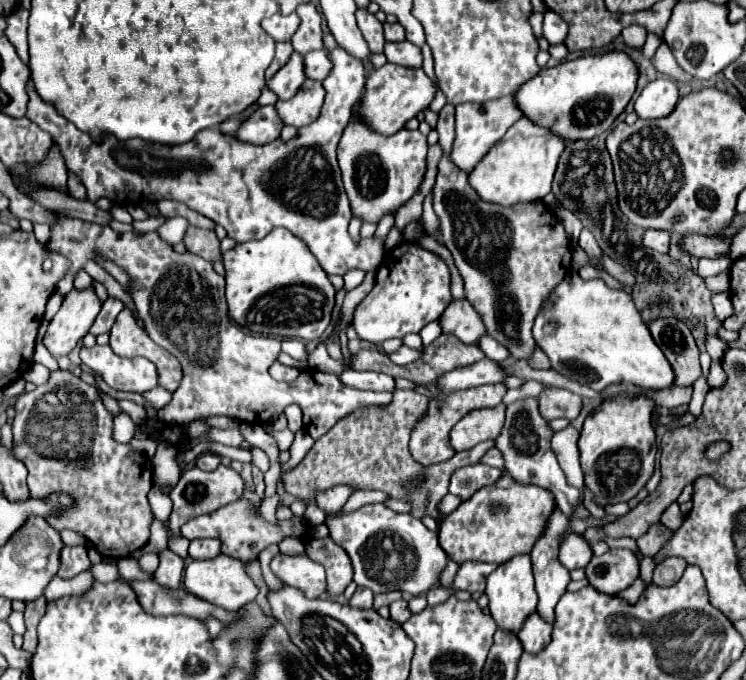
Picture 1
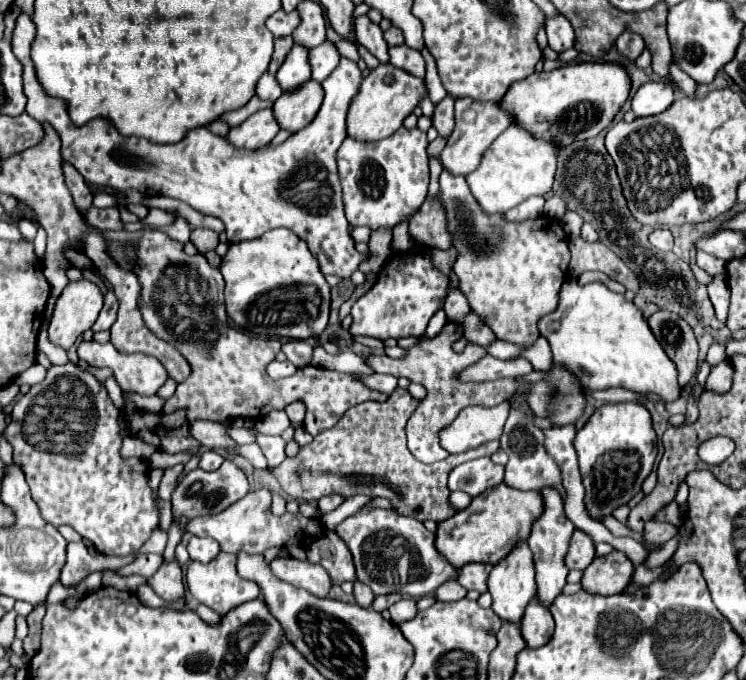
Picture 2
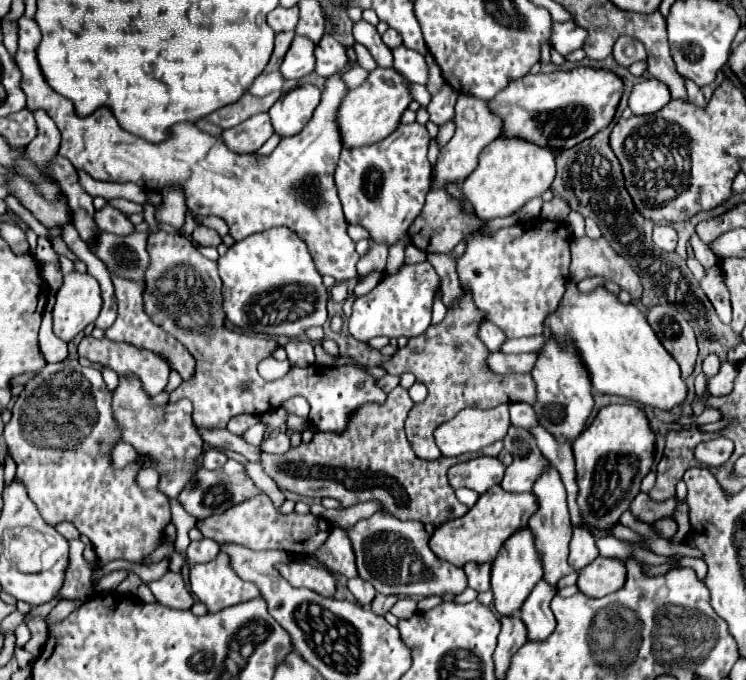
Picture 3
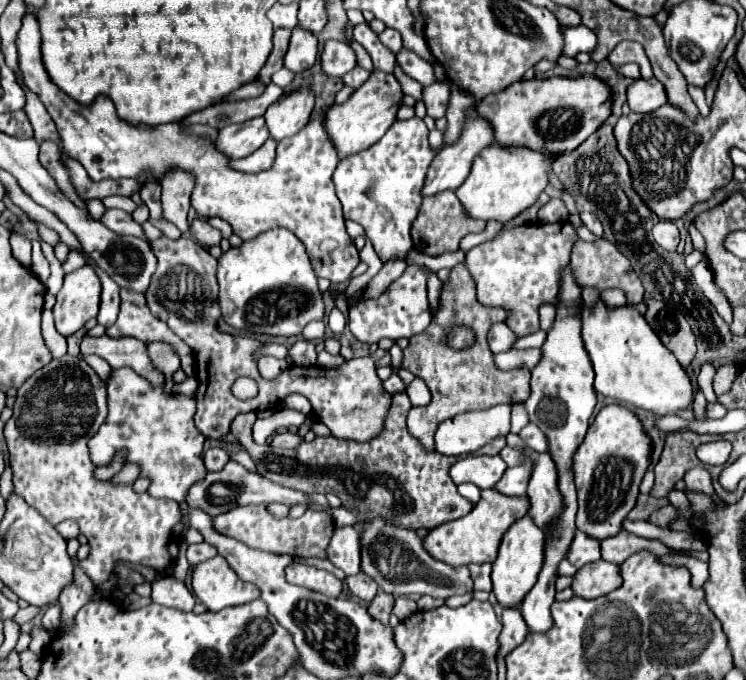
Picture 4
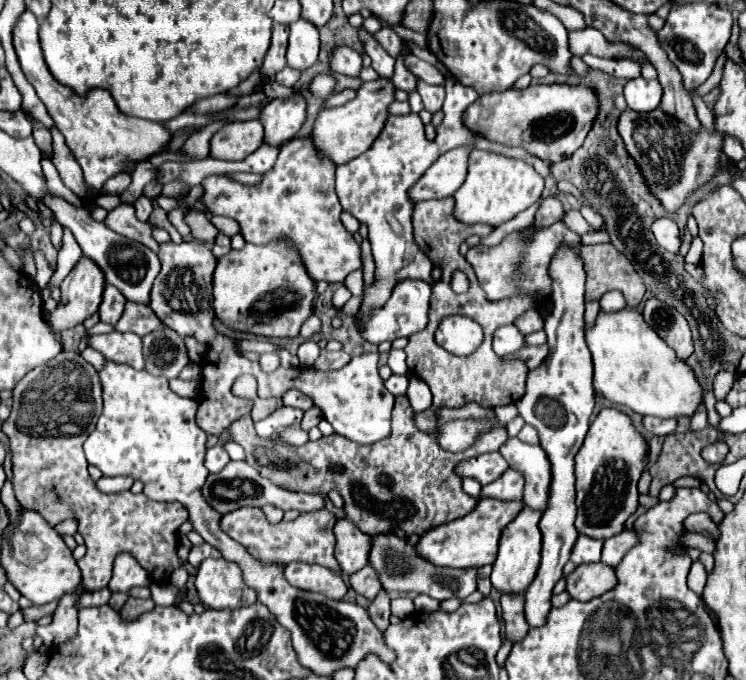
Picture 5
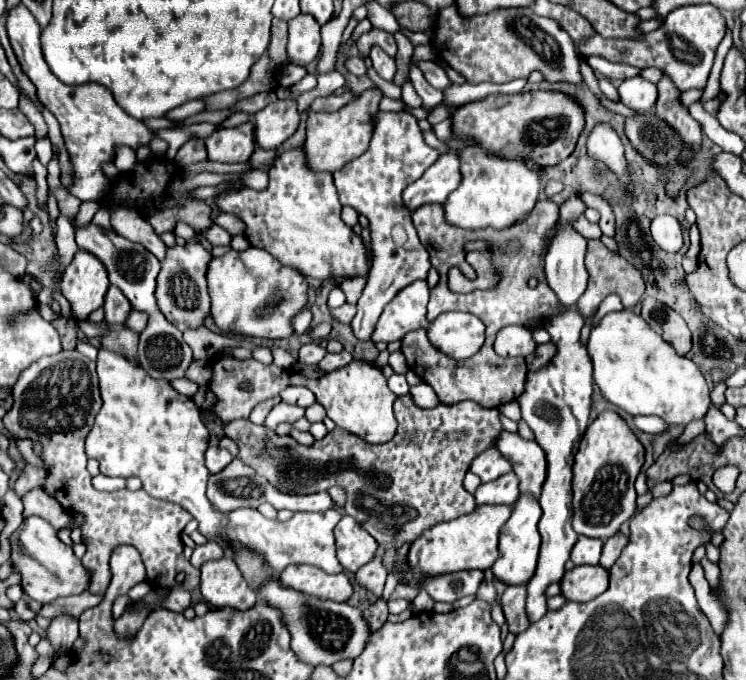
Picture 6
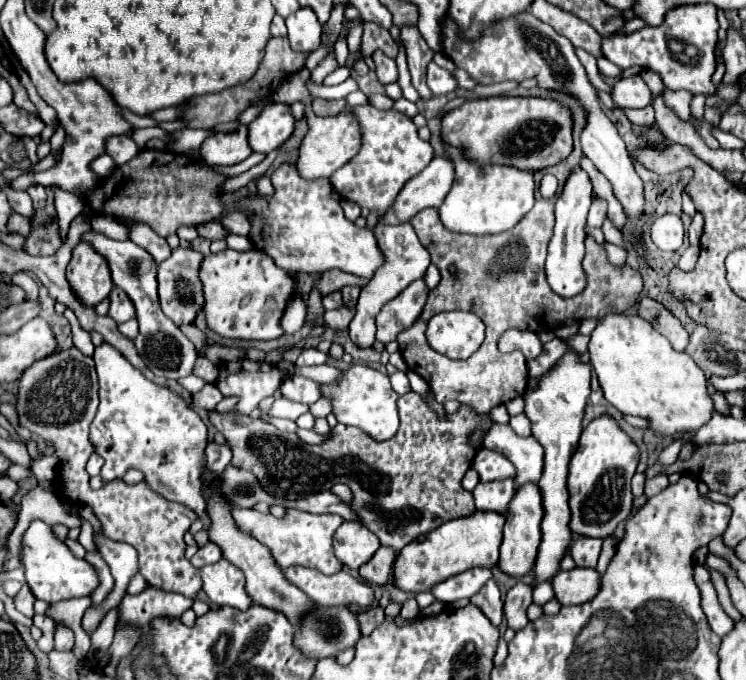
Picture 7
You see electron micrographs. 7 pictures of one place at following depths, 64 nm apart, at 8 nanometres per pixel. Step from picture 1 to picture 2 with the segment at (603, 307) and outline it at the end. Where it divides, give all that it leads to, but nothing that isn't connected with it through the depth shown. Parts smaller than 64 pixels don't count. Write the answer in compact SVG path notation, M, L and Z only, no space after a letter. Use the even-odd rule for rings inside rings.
M574 278L566 280L558 308L540 320L540 334L548 338L554 360L568 366L590 390L626 388L638 394L656 394L664 404L680 398L676 364L668 360L642 312L600 282L578 286Z

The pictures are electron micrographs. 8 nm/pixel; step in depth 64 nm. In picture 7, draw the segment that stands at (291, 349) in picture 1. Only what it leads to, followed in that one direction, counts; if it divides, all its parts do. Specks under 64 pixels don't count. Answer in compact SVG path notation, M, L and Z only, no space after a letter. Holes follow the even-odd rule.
M304 347L304 350L300 352L300 356L296 360L296 366L302 368L302 366L312 366L312 364L324 364L326 362L326 354L316 350L316 348Z

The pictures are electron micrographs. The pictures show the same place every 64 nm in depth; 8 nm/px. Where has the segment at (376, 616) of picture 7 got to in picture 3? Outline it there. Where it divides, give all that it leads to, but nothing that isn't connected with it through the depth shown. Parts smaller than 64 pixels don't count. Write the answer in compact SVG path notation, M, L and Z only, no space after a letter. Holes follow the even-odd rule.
M378 594L374 600L372 600L372 604L370 604L370 608L372 608L372 612L374 614L378 614L378 616L386 616L386 612L396 604L396 595L386 596L384 594Z

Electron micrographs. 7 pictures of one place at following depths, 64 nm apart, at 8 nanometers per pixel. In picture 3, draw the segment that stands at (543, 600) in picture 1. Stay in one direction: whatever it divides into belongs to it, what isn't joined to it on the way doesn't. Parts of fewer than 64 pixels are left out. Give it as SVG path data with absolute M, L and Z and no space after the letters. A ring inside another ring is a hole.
M552 464L548 468L544 468L544 472L536 478L536 482L532 486L532 494L536 496L538 510L530 516L528 526L532 528L532 532L536 536L536 548L540 548L540 552L542 552L544 580L548 580L550 584L556 586L556 582L562 576L572 574L574 568L566 562L568 542L572 536L572 524L570 524L570 514L568 514L568 504L566 504L566 490L564 490L564 484L562 484L558 470Z

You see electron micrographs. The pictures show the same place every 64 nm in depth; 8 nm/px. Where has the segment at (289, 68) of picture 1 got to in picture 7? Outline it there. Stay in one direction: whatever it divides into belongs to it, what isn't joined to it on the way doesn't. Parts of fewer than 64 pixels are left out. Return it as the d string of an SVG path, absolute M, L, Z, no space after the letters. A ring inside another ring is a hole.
M300 8L286 18L290 46L298 52L314 52L320 44L320 22L316 20L312 8Z

